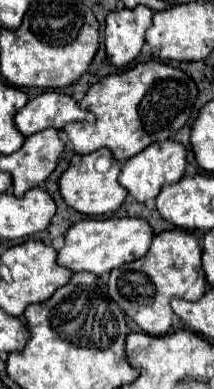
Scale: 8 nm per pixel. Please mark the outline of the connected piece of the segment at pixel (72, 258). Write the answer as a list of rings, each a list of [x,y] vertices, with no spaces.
[[[86,218],[76,222],[64,234],[64,246],[58,250],[58,264],[76,272],[92,272],[96,276],[142,258],[152,242],[152,228],[142,218]]]

